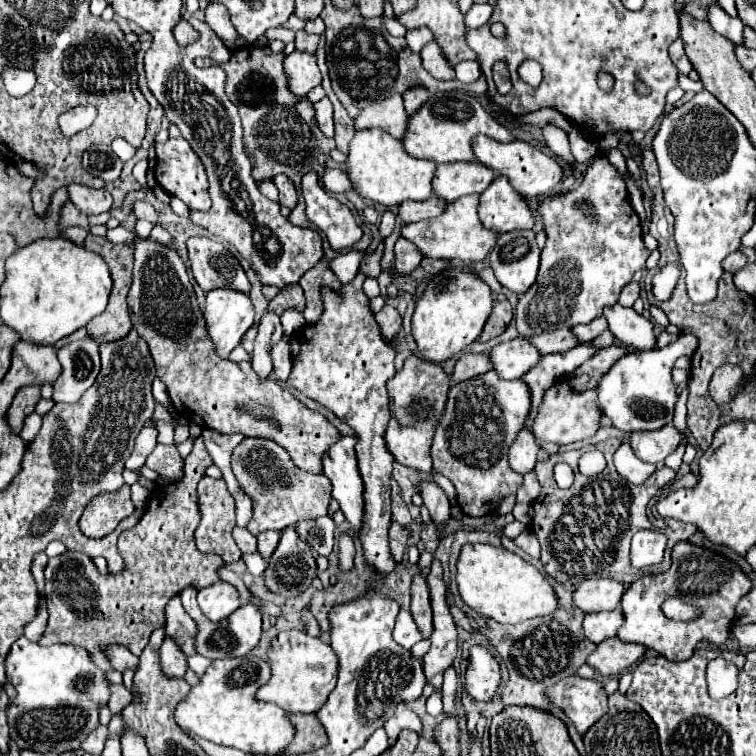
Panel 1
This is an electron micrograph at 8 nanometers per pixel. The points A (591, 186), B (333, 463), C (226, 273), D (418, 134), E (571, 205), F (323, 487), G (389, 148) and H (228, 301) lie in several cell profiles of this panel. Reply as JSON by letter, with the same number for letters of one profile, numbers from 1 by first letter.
{"A":1,"B":2,"C":3,"D":4,"E":1,"F":5,"G":6,"H":7}

